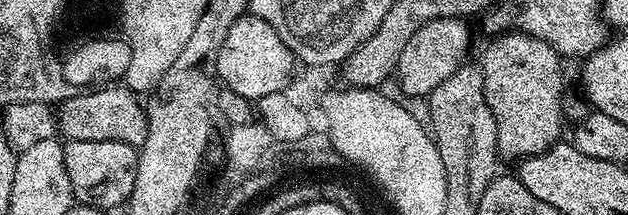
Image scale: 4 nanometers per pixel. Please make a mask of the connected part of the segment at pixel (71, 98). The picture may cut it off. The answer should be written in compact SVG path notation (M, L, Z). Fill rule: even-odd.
M103 84L71 93L57 106L57 130L67 142L117 140L136 148L142 146L147 135L147 112L140 95L126 84Z

